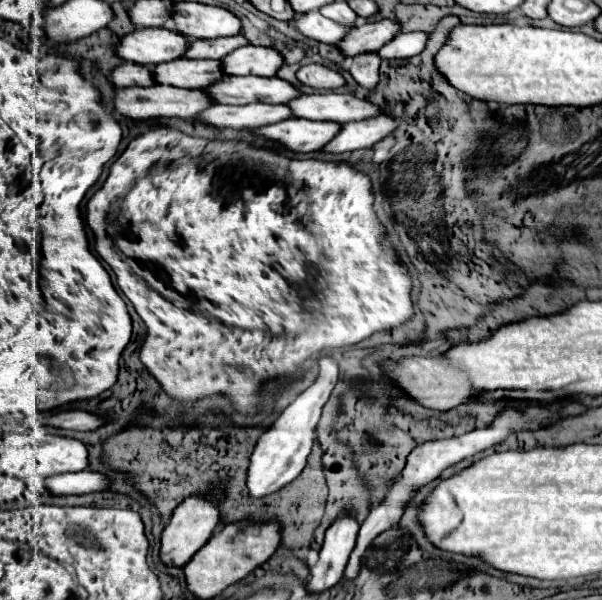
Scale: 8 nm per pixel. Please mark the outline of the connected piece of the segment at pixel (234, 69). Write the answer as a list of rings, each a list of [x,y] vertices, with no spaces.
[[[242,46],[220,60],[220,70],[226,76],[274,76],[282,66],[282,56],[274,48]]]

